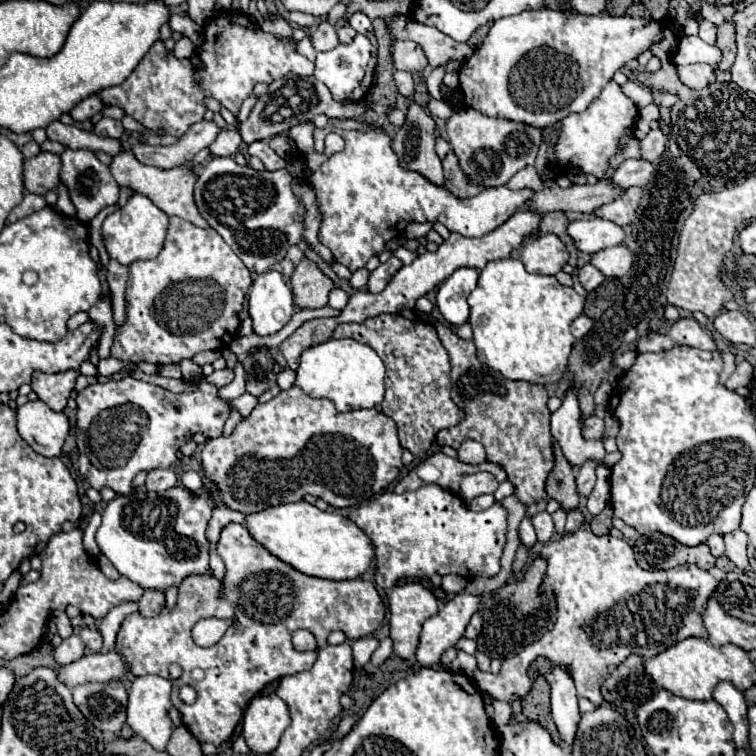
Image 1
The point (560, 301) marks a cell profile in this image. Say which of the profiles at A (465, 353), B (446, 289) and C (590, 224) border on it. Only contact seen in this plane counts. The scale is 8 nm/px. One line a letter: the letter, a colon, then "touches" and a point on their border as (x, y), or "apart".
A: touches (498, 370)
B: touches (468, 296)
C: apart

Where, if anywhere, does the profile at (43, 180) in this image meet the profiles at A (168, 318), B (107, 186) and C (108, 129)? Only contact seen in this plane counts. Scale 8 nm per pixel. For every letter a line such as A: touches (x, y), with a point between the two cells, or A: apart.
A: apart
B: touches (61, 167)
C: apart

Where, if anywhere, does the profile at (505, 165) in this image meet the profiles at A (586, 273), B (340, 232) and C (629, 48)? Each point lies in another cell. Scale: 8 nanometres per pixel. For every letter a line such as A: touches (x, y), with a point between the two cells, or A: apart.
A: apart
B: touches (495, 187)
C: touches (503, 118)

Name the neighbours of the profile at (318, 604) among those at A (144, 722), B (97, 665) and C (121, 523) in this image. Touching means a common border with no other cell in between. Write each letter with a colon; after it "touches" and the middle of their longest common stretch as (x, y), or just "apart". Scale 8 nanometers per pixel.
A: touches (153, 674)
B: touches (124, 657)
C: touches (193, 575)

